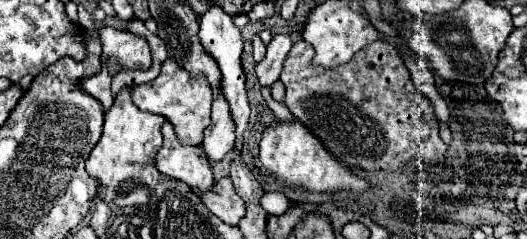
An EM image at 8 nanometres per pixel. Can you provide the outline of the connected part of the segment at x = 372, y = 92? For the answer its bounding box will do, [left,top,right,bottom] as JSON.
[281,40,447,170]

